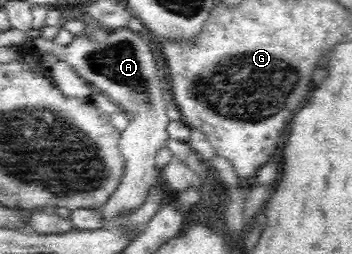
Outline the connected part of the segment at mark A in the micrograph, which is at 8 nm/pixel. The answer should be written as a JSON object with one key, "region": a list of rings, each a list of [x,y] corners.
{"region":[[[127,26],[111,30],[104,42],[94,43],[81,35],[75,35],[73,40],[63,45],[52,40],[36,37],[32,40],[32,48],[38,54],[52,52],[59,60],[66,61],[81,77],[98,91],[106,94],[119,106],[124,106],[132,112],[127,128],[121,132],[118,146],[124,157],[124,175],[119,188],[112,194],[104,205],[104,226],[111,227],[123,213],[128,213],[137,205],[144,203],[159,180],[160,172],[157,169],[155,158],[162,146],[167,146],[168,119],[166,104],[162,97],[162,83],[158,78],[156,60],[150,46],[144,41],[142,33],[136,33]]]}

